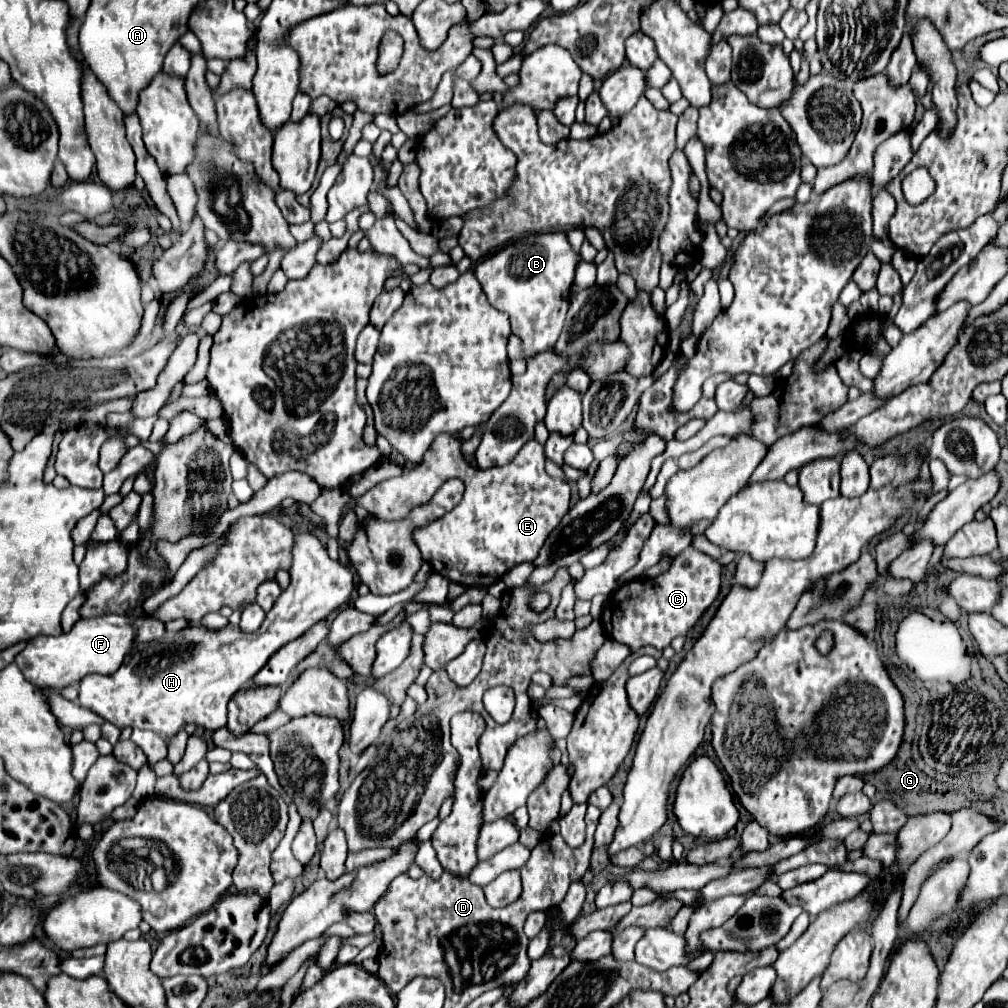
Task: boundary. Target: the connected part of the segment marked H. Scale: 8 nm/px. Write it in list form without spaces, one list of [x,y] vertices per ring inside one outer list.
[[[312,532],[296,534],[288,574],[288,588],[254,634],[246,634],[236,624],[224,628],[190,624],[182,630],[182,640],[178,642],[162,640],[138,644],[114,674],[90,674],[80,680],[80,706],[94,710],[94,714],[118,728],[130,726],[162,736],[174,736],[186,724],[196,724],[212,732],[226,728],[226,704],[232,694],[238,688],[250,686],[250,678],[254,678],[284,644],[296,640],[318,620],[328,618],[348,602],[356,576],[348,564],[330,560],[326,548]]]

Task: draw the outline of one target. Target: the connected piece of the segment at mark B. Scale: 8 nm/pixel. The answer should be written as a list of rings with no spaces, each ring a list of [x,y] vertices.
[[[550,232],[522,236],[476,264],[474,276],[488,302],[510,316],[512,334],[522,342],[522,360],[528,362],[534,354],[554,348],[568,312],[568,290],[580,260],[580,254],[572,250],[564,232]]]

